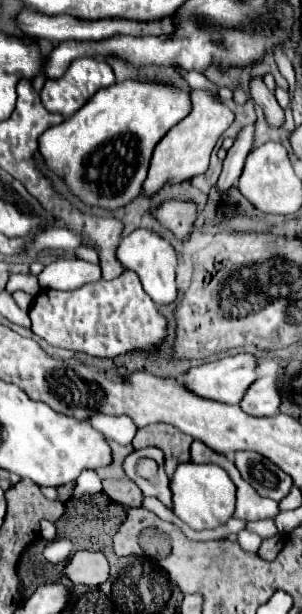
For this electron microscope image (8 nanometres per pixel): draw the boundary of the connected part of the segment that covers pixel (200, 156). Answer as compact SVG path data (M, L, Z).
M193 90L191 92L191 114L187 118L183 118L183 122L179 122L179 126L175 126L175 130L171 130L171 134L167 134L167 138L163 138L157 146L155 146L155 154L151 158L151 166L149 166L149 176L147 182L143 184L147 194L157 192L163 184L175 184L175 182L183 182L189 180L197 174L203 174L209 166L209 156L219 140L219 136L231 126L233 122L233 112L219 102L219 96L209 92L209 90Z

